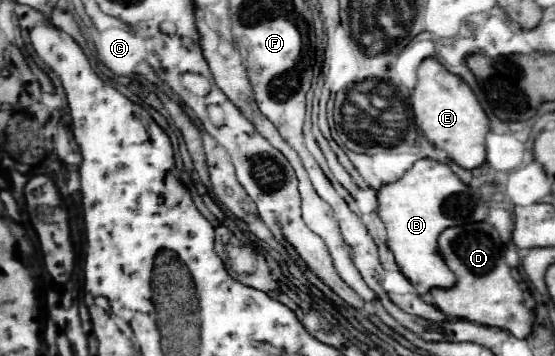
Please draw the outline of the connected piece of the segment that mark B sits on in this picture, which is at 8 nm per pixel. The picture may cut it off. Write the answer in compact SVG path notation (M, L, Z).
M429 158L417 160L403 178L381 186L377 190L377 200L379 216L387 228L387 246L393 250L401 272L417 288L417 294L425 294L431 288L453 286L455 274L437 254L437 238L449 226L485 220L487 206L477 196L473 200L469 186L465 186L447 164Z

